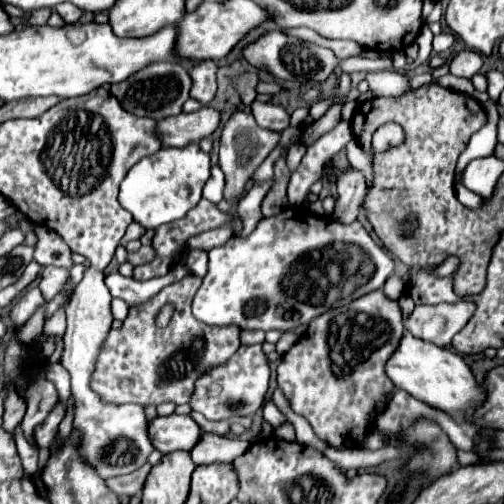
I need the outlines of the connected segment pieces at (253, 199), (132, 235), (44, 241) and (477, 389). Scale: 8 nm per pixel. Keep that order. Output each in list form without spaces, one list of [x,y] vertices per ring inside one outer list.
[[[270,178],[270,180],[266,180],[266,182],[258,182],[258,184],[246,194],[246,198],[242,198],[240,204],[236,206],[236,212],[238,212],[238,216],[240,216],[242,222],[244,222],[242,234],[238,234],[238,236],[246,236],[250,230],[254,230],[254,226],[256,226],[258,220],[262,218],[262,214],[260,214],[260,202],[262,202],[262,198],[268,194],[268,190],[270,190],[272,184],[274,184],[274,178]]]
[[[134,220],[134,222],[128,226],[128,230],[126,230],[126,236],[122,238],[122,242],[126,244],[126,242],[130,242],[130,240],[138,240],[138,238],[140,238],[144,232],[146,232],[146,228]]]
[[[34,226],[34,234],[36,234],[36,246],[34,246],[34,260],[48,260],[54,266],[64,266],[64,268],[72,268],[72,260],[70,260],[70,248],[66,246],[66,242],[62,242],[62,238],[58,238],[58,234],[54,234],[54,230],[46,228],[46,226]]]
[[[410,332],[402,334],[398,348],[386,362],[386,374],[394,382],[396,388],[402,388],[402,390],[414,394],[414,398],[418,398],[430,406],[438,406],[440,410],[446,410],[448,414],[460,412],[464,420],[468,420],[470,412],[476,406],[480,406],[486,398],[484,388],[476,384],[476,380],[474,380],[468,364],[462,360],[462,356],[458,356],[456,352],[452,352],[448,348],[440,348],[440,346],[434,346],[420,338],[414,338]]]

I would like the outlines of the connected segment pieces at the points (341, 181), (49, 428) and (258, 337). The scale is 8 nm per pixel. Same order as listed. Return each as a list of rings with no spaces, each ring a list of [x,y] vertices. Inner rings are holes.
[[[350,166],[336,176],[336,188],[338,188],[338,200],[332,216],[342,224],[350,224],[356,220],[362,208],[362,198],[366,192],[364,174],[358,168]]]
[[[58,402],[50,410],[50,414],[46,416],[46,420],[36,426],[36,442],[38,442],[40,448],[50,448],[52,446],[52,442],[54,442],[54,438],[58,434],[58,424],[62,422],[64,414],[66,414],[66,404]]]
[[[242,330],[242,344],[262,344],[264,330]]]

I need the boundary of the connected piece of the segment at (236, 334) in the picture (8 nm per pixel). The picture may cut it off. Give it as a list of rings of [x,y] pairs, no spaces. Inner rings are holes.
[[[188,274],[182,280],[166,286],[162,292],[158,292],[158,296],[154,296],[146,308],[140,310],[130,310],[128,318],[122,322],[122,326],[118,330],[110,330],[104,346],[102,346],[102,354],[98,356],[98,366],[92,378],[94,390],[98,394],[102,394],[102,398],[106,398],[106,402],[114,402],[114,404],[162,404],[162,402],[174,402],[174,404],[186,404],[190,400],[192,394],[192,386],[194,386],[194,378],[202,372],[208,370],[210,366],[222,364],[226,362],[226,358],[230,358],[230,354],[234,354],[234,350],[238,350],[240,346],[240,328],[238,326],[208,326],[198,322],[192,316],[192,298],[198,290],[198,286],[202,284],[202,278]],[[172,302],[176,306],[174,310],[174,318],[170,320],[170,326],[166,330],[156,328],[154,326],[154,318],[158,314],[158,310]]]

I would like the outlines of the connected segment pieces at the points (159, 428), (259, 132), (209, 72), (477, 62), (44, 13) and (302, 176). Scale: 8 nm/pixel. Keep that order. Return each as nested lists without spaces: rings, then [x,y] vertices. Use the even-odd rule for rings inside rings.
[[[156,416],[148,420],[150,442],[162,454],[176,450],[192,450],[200,438],[200,428],[190,416]]]
[[[244,110],[232,112],[232,116],[224,124],[222,136],[220,136],[220,168],[226,174],[226,190],[224,190],[226,200],[238,200],[242,196],[246,180],[264,162],[264,158],[272,152],[272,148],[278,144],[278,140],[280,140],[280,134],[272,132],[272,130],[270,132],[262,130],[250,112],[244,112]]]
[[[204,60],[198,62],[190,76],[192,76],[192,88],[190,88],[190,96],[198,102],[202,102],[204,106],[212,102],[214,94],[216,94],[216,62],[214,60]]]
[[[466,48],[466,50],[458,52],[458,54],[452,58],[452,62],[450,62],[450,74],[462,76],[462,78],[472,78],[474,74],[480,72],[482,64],[484,64],[482,54],[476,52],[476,50],[468,50],[468,48]]]
[[[50,8],[34,10],[34,12],[30,14],[30,18],[28,18],[28,24],[30,24],[30,26],[42,26],[42,24],[46,24],[46,22],[48,22],[50,14],[52,14],[52,10],[50,10]]]
[[[340,122],[334,130],[322,135],[308,147],[300,165],[288,182],[288,200],[292,206],[302,204],[308,188],[322,178],[326,161],[332,158],[332,154],[342,150],[350,140],[352,140],[350,122]]]

